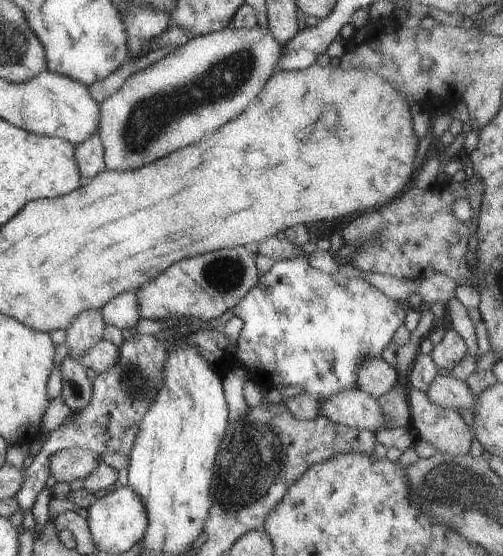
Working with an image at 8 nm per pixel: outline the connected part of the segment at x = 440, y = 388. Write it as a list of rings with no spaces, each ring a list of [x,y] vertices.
[[[438,375],[425,391],[429,401],[443,407],[443,409],[456,408],[468,416],[475,411],[477,397],[471,387],[463,380],[451,376]]]

